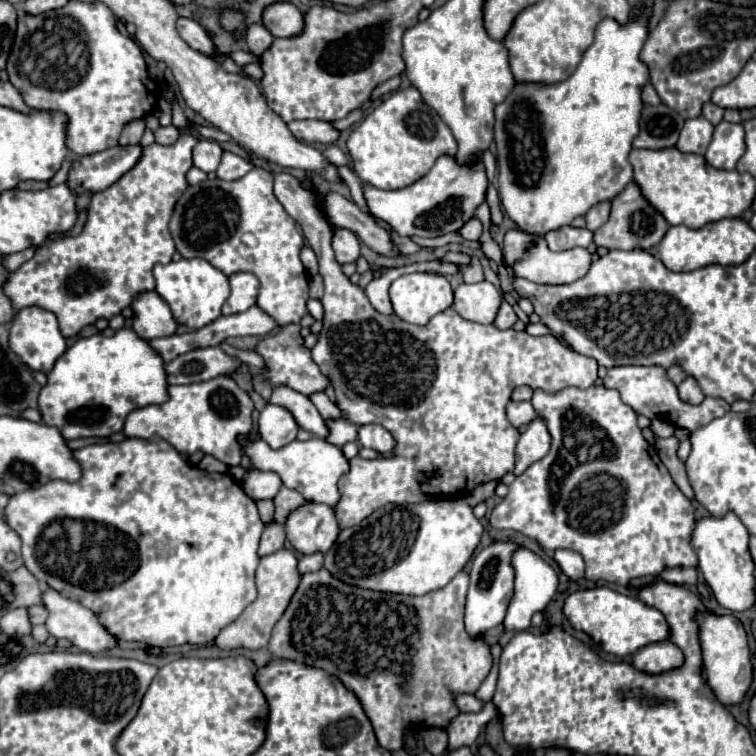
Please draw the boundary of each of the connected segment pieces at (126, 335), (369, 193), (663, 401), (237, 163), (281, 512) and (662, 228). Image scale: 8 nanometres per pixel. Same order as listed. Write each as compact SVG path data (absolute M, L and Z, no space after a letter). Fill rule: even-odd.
M121 327L111 337L93 335L77 339L55 363L53 371L47 373L47 385L39 395L39 411L43 415L43 423L57 427L65 439L79 437L109 437L123 429L125 417L141 407L151 403L165 403L169 399L167 393L167 373L163 357L149 345L147 339L139 337L133 327Z
M441 155L433 169L415 181L409 187L397 191L383 191L371 185L365 185L363 193L371 213L383 221L387 221L393 231L403 237L439 237L451 231L459 231L469 219L475 217L477 207L485 201L487 195L487 175L483 161L477 157L475 161L457 163L451 155Z
M657 365L653 367L611 367L603 379L603 385L617 389L621 393L621 401L633 407L639 415L645 415L651 419L665 415L677 427L687 427L689 431L693 431L695 427L707 425L715 417L723 417L731 409L731 405L719 397L707 397L699 407L691 407L683 403L677 395L677 387L667 379L667 371Z
M225 151L221 157L221 163L219 163L219 169L217 169L217 177L225 179L225 181L233 181L233 179L243 177L247 171L251 171L251 167L253 165L249 159L243 159L235 153Z
M283 485L281 491L277 493L277 497L273 501L275 501L275 523L283 523L283 519L287 519L287 515L291 513L291 507L297 507L305 499L297 491L287 489Z
M631 181L625 191L611 201L611 217L595 231L595 245L605 249L651 249L663 239L667 229L665 217L641 195L639 185Z

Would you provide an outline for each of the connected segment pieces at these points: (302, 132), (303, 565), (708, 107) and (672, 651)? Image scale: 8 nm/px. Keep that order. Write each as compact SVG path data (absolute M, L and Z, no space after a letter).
M291 121L287 123L295 139L305 143L331 143L339 137L339 131L333 129L327 121Z
M311 553L311 555L303 555L299 559L299 571L301 573L309 573L309 571L319 571L323 565L323 553Z
M705 103L705 105L703 105L703 117L705 117L709 123L713 123L713 125L721 123L721 119L723 119L723 111L725 111L725 109L717 107L715 103Z
M671 641L651 643L633 655L635 669L649 675L659 675L659 673L677 669L683 665L683 661L685 661L683 651Z

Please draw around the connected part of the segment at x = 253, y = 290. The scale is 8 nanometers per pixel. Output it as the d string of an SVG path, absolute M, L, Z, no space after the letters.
M235 273L229 277L229 297L223 303L223 315L243 313L255 305L259 293L259 279L251 273Z

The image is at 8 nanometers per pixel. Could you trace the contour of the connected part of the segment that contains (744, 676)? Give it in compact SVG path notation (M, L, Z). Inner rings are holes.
M699 609L695 613L699 625L699 641L703 651L703 671L709 687L713 689L719 703L731 707L741 703L751 685L751 657L743 625L733 615L715 615L709 609Z

